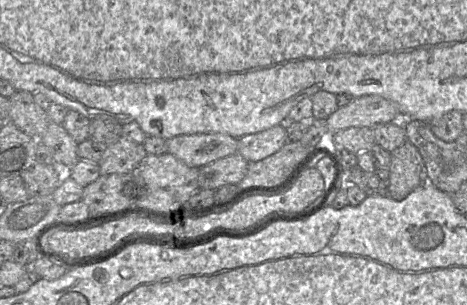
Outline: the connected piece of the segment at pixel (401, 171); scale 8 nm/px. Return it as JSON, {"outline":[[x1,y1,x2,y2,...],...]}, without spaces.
{"outline":[[406,141,391,152,386,195,394,200,403,200,424,184,428,184,424,161,418,149]]}

